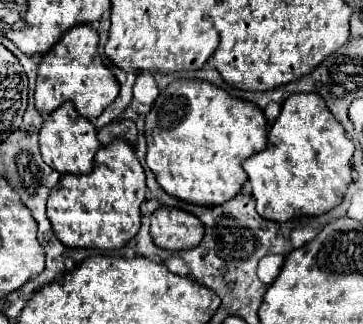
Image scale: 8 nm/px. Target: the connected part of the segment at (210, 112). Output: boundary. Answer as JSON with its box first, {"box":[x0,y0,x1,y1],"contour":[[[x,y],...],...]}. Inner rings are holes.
{"box":[145,79,267,207],"contour":[[[177,79],[169,83],[155,99],[145,119],[145,139],[147,165],[157,175],[157,183],[165,189],[165,193],[189,203],[211,207],[233,199],[241,191],[243,183],[247,181],[247,173],[241,169],[241,163],[267,145],[267,121],[255,103],[233,97],[209,81]]]}

